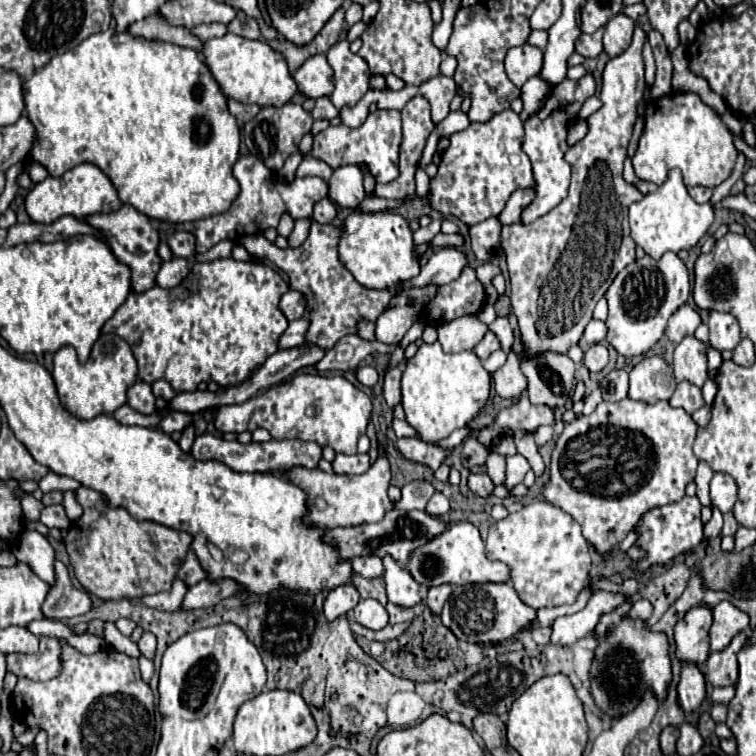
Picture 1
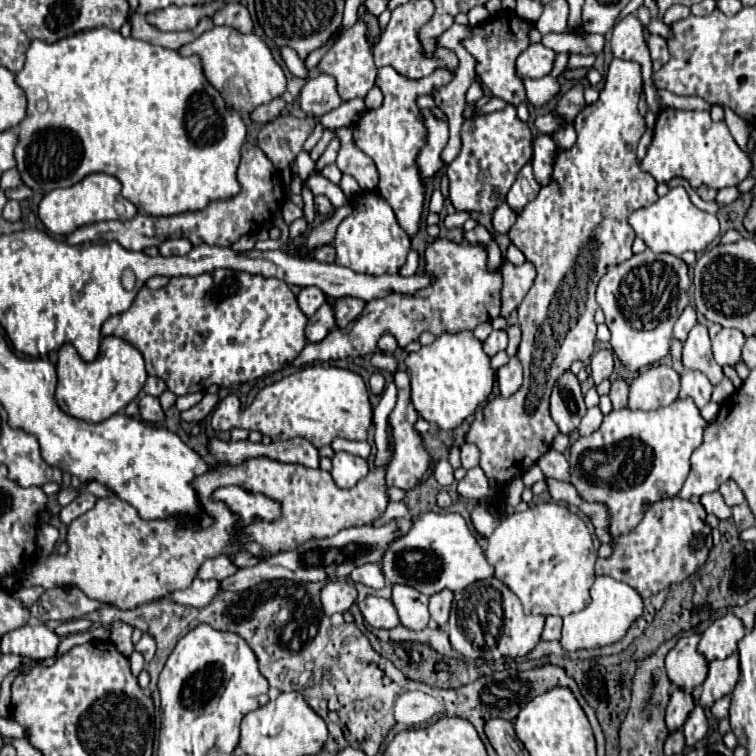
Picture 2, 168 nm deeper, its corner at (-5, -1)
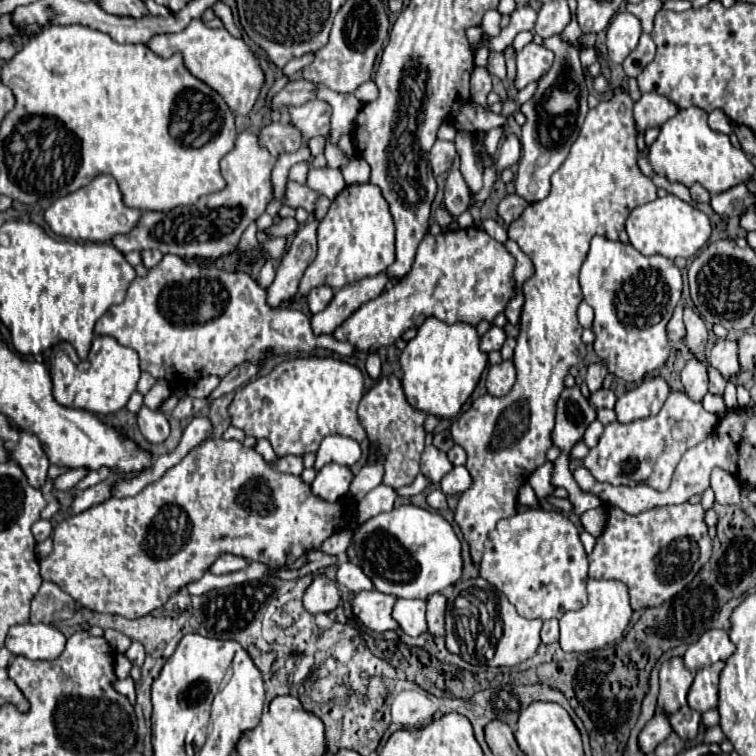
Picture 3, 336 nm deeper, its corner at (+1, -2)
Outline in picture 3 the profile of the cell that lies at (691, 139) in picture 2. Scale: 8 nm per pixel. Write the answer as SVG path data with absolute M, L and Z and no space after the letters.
M698 106L680 110L660 128L660 136L648 150L648 160L654 172L668 178L670 182L680 182L684 186L700 182L710 194L718 194L746 182L754 174L754 166L740 148L730 144L726 134L714 132L706 120L708 114Z

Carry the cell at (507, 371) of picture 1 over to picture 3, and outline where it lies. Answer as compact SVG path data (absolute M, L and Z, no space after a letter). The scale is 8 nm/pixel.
M510 360L490 366L488 376L486 376L486 388L492 396L506 396L516 380L516 368Z

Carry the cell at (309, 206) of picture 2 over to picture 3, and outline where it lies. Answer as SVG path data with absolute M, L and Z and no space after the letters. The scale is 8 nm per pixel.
M306 162L298 163L291 168L290 178L292 178L292 180L298 180L298 182L302 182L302 184L306 184L308 170L309 166Z

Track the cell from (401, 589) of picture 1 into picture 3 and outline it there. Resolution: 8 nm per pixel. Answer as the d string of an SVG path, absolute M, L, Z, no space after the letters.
M398 598L392 610L392 618L408 636L420 636L426 632L426 602L424 600L406 600Z

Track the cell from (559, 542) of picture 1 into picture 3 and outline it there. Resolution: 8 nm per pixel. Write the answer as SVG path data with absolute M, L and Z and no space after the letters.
M526 510L498 522L486 540L480 576L502 590L528 620L562 618L564 612L586 606L588 558L578 528L556 510Z

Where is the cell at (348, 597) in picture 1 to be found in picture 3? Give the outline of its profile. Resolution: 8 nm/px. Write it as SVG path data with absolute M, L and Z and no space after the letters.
M318 574L314 576L312 584L306 588L304 606L310 614L318 612L332 612L340 604L340 588L330 578Z

